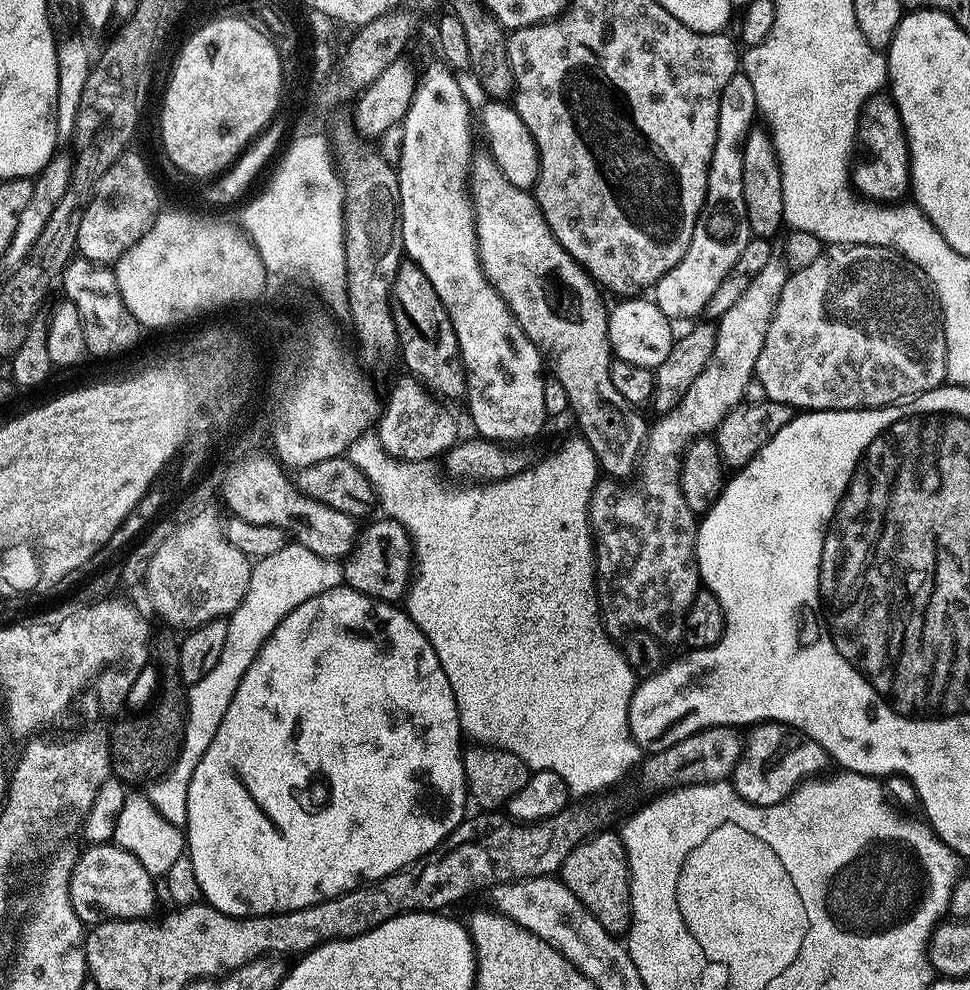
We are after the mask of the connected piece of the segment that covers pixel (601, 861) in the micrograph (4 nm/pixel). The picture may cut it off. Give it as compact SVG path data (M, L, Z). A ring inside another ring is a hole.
M597 831L595 835L578 845L566 858L566 862L560 867L558 876L564 881L564 885L571 890L574 898L582 902L582 906L614 937L620 938L627 933L632 925L632 877L628 871L628 852L624 849L623 839L612 832Z

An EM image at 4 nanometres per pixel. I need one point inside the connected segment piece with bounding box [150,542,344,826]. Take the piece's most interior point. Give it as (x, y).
(279, 583)

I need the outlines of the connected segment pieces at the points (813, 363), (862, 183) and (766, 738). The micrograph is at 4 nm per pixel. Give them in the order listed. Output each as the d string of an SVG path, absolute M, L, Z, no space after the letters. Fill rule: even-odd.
M838 244L828 246L805 268L793 271L782 286L780 295L774 301L776 309L766 320L764 341L758 354L754 378L762 384L767 399L788 404L793 410L813 412L846 412L858 408L887 408L907 401L922 392L941 387L946 380L946 338L944 321L940 319L940 306L936 303L936 293L932 291L926 274L914 266L914 262L898 254L893 248L870 246L869 244Z
M871 98L865 100L860 108L860 120L856 124L856 134L859 147L864 147L868 153L864 161L854 168L854 184L865 197L878 202L900 202L905 199L910 188L910 165L908 163L908 138L904 134L904 124L900 121L900 112L891 99Z
M759 722L747 729L730 783L741 798L758 806L781 804L796 785L813 777L826 761L821 744L783 722Z

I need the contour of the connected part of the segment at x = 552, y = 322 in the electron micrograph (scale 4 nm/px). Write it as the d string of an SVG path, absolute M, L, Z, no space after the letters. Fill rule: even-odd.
M479 154L471 157L470 201L475 220L476 253L480 255L480 265L484 276L494 286L494 290L506 302L514 314L518 326L536 343L541 357L550 367L562 386L566 386L566 398L571 415L576 415L580 423L579 435L594 450L596 463L611 477L623 477L623 472L637 465L642 445L646 439L646 423L637 409L614 390L610 382L610 364L614 359L614 348L608 339L609 309L604 308L605 297L595 280L584 271L583 264L571 256L554 238L542 210L536 205L536 197L531 191L514 186L502 174L491 155Z

